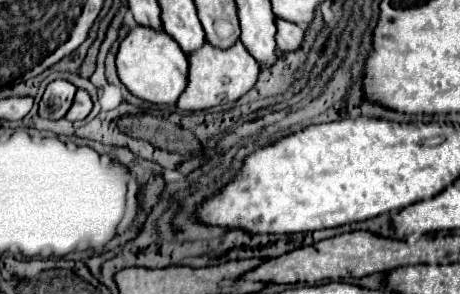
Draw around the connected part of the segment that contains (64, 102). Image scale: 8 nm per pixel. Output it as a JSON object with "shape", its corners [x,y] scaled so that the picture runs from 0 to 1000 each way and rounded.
{"shape":[[[135,269],[113,276],[83,350],[83,391],[100,405],[135,405],[157,357],[161,316],[165,296],[152,276],[135,276]]]}

